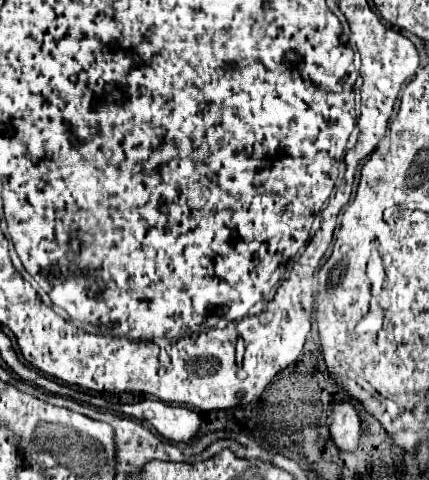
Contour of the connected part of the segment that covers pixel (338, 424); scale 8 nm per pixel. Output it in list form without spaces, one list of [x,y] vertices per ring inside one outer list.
[[[340,402],[332,410],[332,426],[330,426],[330,436],[338,450],[344,452],[354,452],[358,448],[360,440],[360,418],[356,414],[356,408],[352,402]]]

